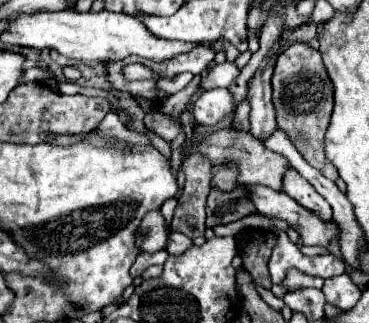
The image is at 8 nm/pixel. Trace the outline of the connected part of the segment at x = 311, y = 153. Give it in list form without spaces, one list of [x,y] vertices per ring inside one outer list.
[[[302,44],[302,56],[300,66],[292,66],[292,76],[272,76],[272,88],[274,88],[274,108],[276,108],[276,120],[278,126],[290,136],[294,146],[302,152],[302,156],[324,172],[326,178],[338,180],[336,166],[326,158],[324,154],[324,134],[330,122],[332,104],[334,104],[334,88],[332,82],[324,70],[322,56],[318,50],[310,48],[308,44]]]

